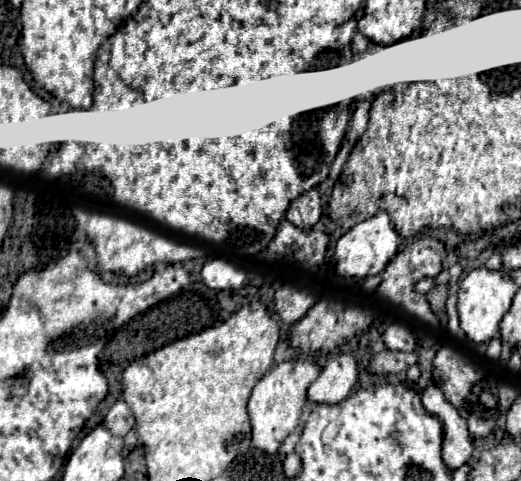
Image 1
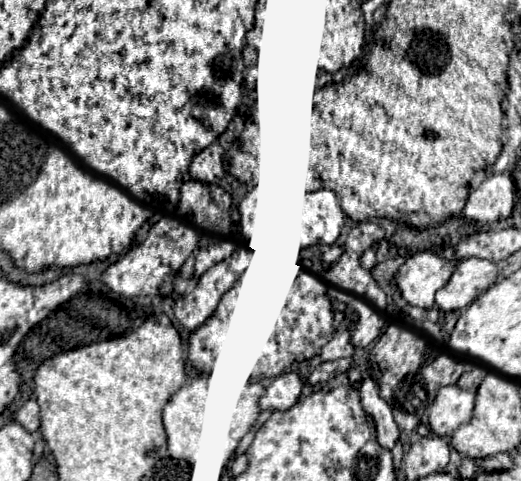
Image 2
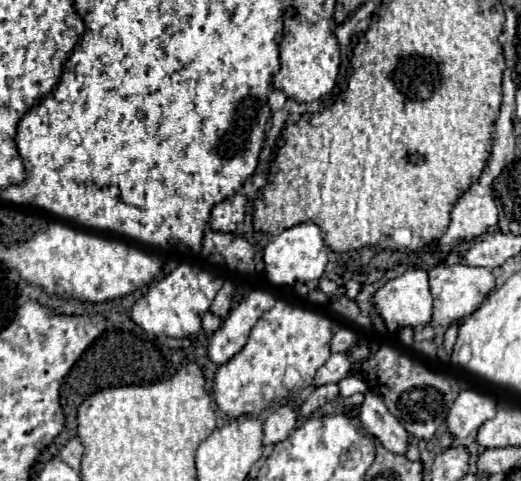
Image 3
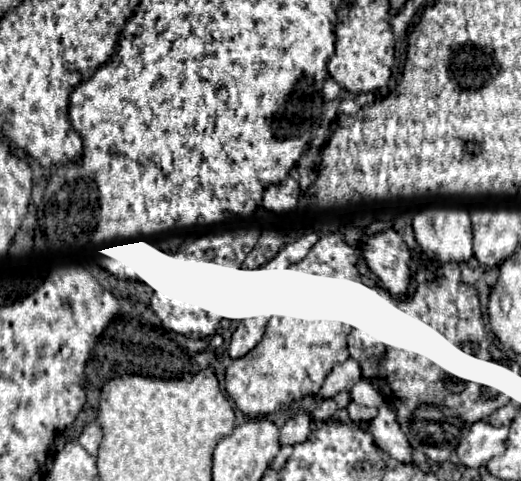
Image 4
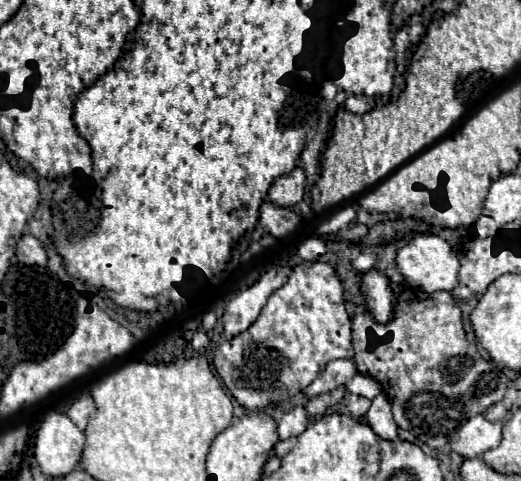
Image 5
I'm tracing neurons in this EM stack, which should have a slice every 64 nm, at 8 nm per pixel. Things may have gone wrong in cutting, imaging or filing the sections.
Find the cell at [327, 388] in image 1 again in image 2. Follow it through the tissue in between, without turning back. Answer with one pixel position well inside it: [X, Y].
[281, 395]

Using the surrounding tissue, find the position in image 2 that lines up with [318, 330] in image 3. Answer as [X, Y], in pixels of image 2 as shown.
[324, 314]

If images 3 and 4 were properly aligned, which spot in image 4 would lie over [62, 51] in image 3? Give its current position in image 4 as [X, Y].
[116, 20]

